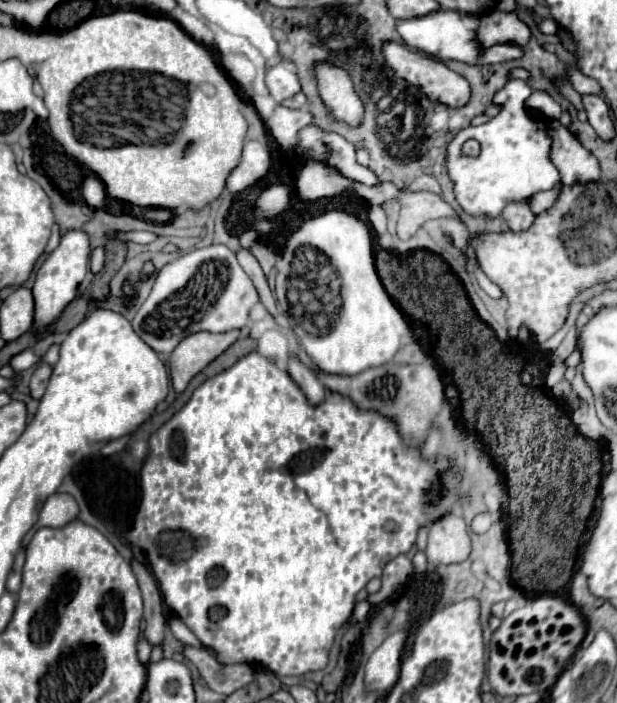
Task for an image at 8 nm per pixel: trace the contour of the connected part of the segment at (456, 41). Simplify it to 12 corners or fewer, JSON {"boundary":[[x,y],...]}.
{"boundary":[[438,9],[396,21],[408,47],[474,65],[520,47],[478,47],[480,17]]}

